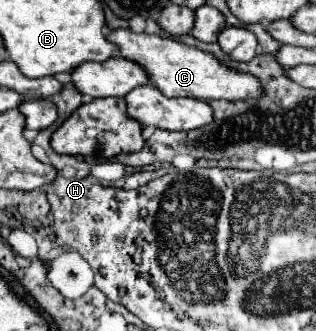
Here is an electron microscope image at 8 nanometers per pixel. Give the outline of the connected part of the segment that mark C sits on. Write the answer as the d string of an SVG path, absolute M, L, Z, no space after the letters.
M118 28L108 34L108 40L114 42L120 50L120 54L128 60L138 62L146 68L150 74L154 86L168 98L198 98L198 100L248 100L248 98L260 98L264 94L262 82L246 74L242 70L234 70L226 64L222 64L214 54L202 52L194 46L182 44L172 38L162 38L154 34L136 34L132 30Z

